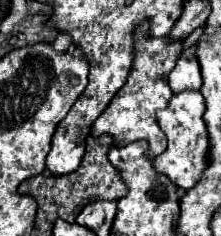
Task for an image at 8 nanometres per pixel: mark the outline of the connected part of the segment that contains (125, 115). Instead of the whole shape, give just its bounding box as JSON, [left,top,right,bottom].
[92,21,182,157]

